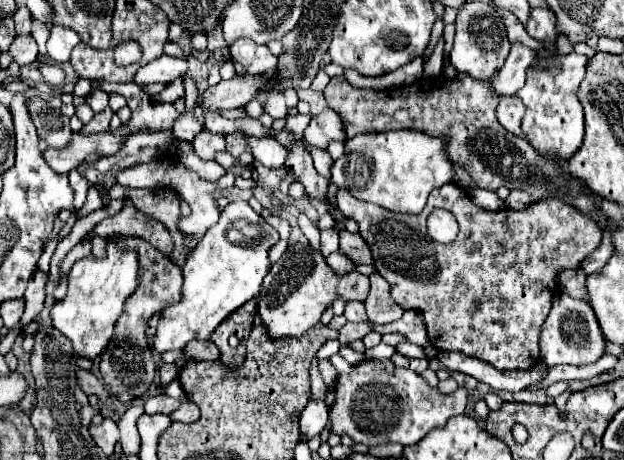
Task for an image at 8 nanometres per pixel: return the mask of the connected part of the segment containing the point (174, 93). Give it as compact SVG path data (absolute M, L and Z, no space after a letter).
M176 78L172 84L168 84L164 88L164 92L151 95L154 100L161 100L163 102L174 102L176 98L182 98L182 96L184 96L184 86L182 86L182 80L180 78Z

